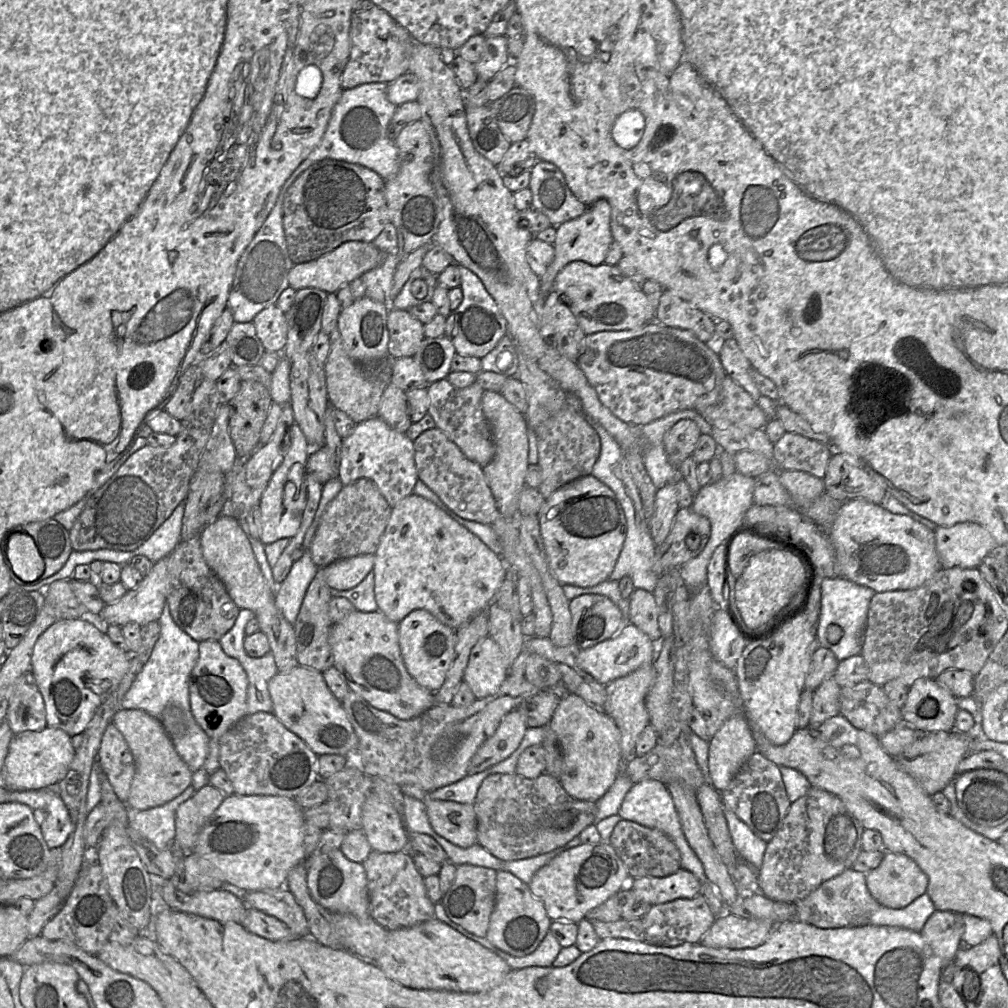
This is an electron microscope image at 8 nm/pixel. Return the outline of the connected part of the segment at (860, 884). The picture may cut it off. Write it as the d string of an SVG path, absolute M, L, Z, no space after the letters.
M853 868L823 882L807 897L796 902L795 906L798 921L820 929L874 925L894 926L916 932L921 932L928 918L937 910L926 892L904 908L884 907L870 894L866 874Z

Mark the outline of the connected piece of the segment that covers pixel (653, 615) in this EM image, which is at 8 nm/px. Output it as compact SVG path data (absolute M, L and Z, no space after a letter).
M634 589L629 597L629 623L644 632L654 643L663 639L658 624L658 611L653 593Z

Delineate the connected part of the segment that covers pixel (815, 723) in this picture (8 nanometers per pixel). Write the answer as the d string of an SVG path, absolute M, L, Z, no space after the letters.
M833 676L826 678L813 693L812 711L808 727L818 727L840 714L841 687Z

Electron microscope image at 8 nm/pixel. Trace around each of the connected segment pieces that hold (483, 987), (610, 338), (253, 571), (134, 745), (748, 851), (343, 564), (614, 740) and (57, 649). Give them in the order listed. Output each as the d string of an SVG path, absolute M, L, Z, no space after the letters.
M437 918L412 927L389 930L383 951L375 964L392 980L417 990L441 990L461 993L486 992L499 985L511 968L499 956L465 937Z
M651 321L639 328L602 331L586 335L577 364L595 389L601 403L618 419L642 426L670 413L692 409L701 411L718 402L722 382L727 376L720 357L691 331Z
M220 515L200 534L203 556L216 576L224 583L230 597L240 609L249 609L268 638L278 672L288 672L299 665L294 625L289 623L275 604L275 592L268 585L254 555L251 543L234 516Z
M120 709L112 722L124 736L135 763L135 775L127 801L131 810L141 811L164 805L191 785L193 772L177 753L158 718L140 709Z
M723 805L723 813L737 854L758 871L763 863L767 842L756 836L726 805Z
M375 554L338 560L322 569L322 578L330 588L349 590L357 586L373 569Z
M568 693L562 697L548 726L557 736L562 750L563 768L558 780L564 790L578 800L599 801L613 785L617 775L622 770L621 734L615 722L601 708L596 708L581 697Z
M91 616L79 619L57 620L39 636L34 645L31 656L31 671L44 700L47 726L52 728L59 728L65 731L71 737L84 732L89 722L91 721L93 715L95 714L97 708L102 704L102 702L106 699L108 695L117 690L122 678L128 671L129 666L130 666L130 654L123 652L121 649L119 649L117 646L113 644L111 639L105 633L104 626L100 621L99 616Z

